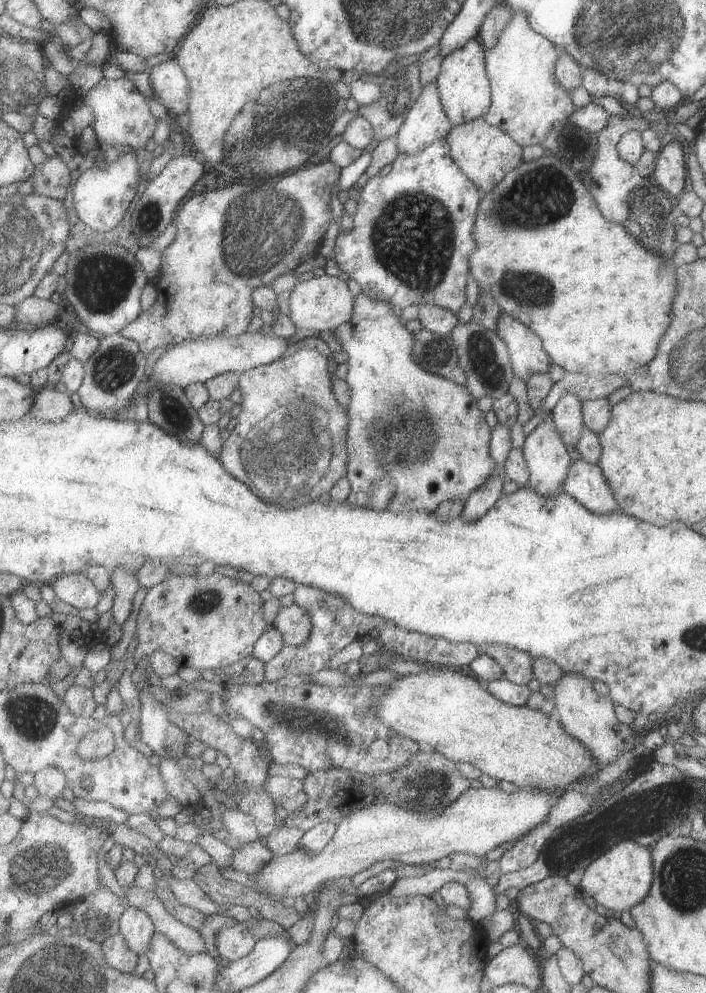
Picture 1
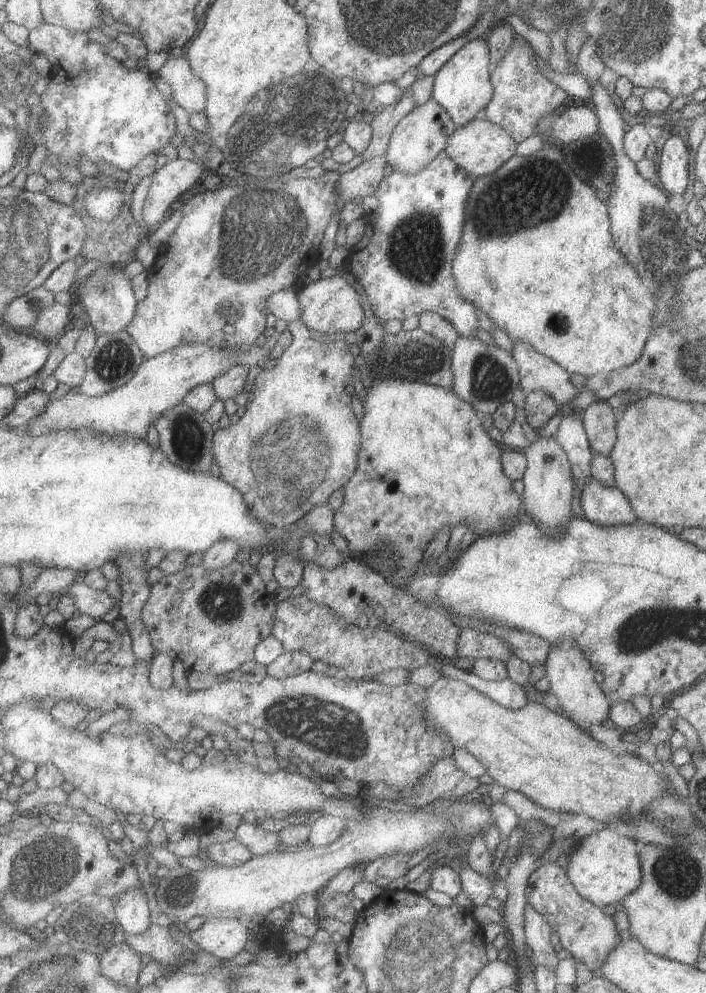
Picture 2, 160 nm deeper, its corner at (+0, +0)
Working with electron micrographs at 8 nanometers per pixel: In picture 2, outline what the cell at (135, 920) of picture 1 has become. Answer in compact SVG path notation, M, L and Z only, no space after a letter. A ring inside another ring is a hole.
M127 890L117 898L116 916L124 931L139 936L151 928L151 910L145 890Z

